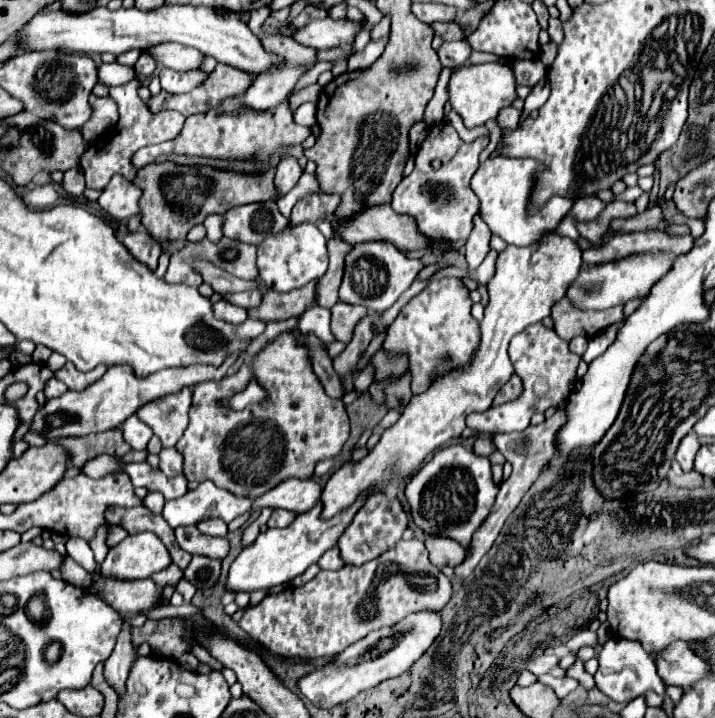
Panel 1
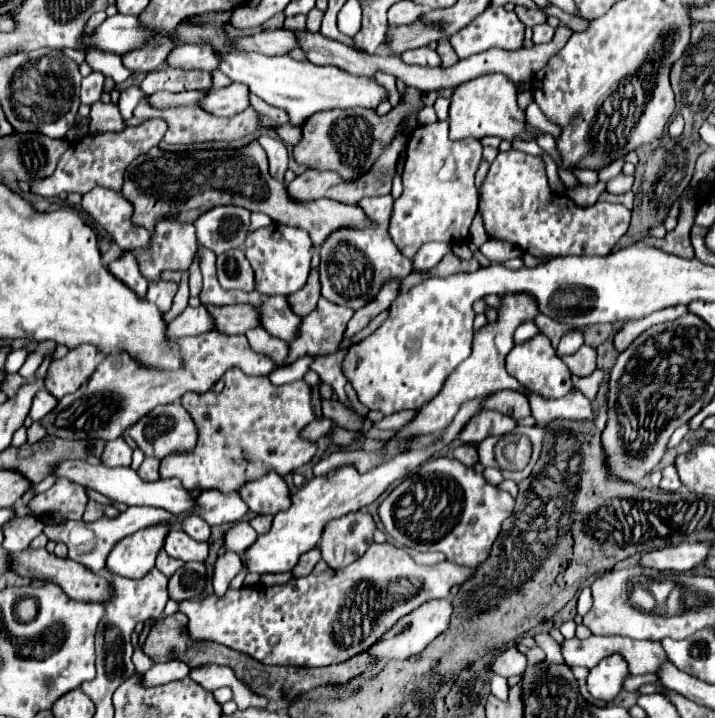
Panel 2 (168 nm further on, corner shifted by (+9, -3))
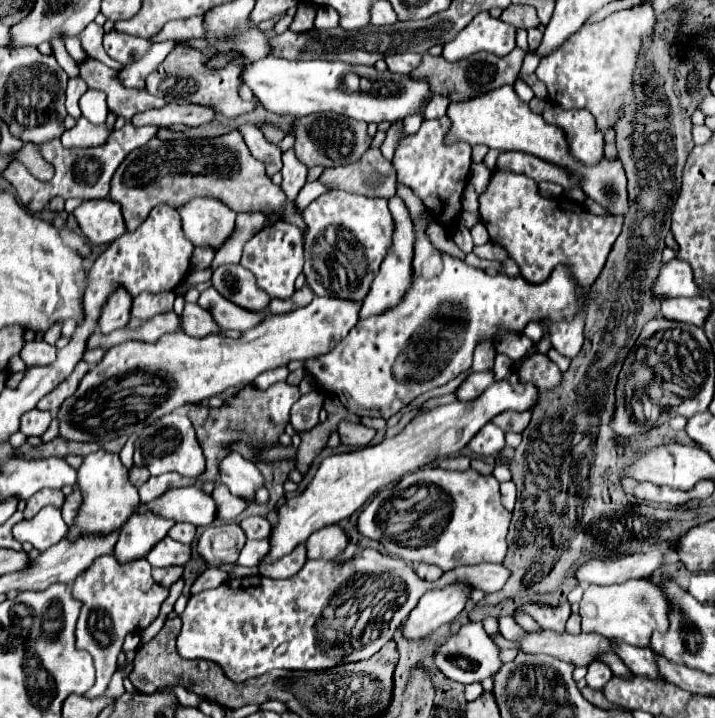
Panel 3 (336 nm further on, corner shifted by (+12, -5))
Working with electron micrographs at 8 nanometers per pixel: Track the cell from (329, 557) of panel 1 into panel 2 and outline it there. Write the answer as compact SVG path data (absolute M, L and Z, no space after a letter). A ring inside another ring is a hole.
M311 549L311 551L303 553L303 557L299 557L299 561L297 561L295 569L291 571L291 575L293 575L293 577L305 577L307 573L311 573L311 569L315 567L315 563L317 563L319 559L321 559L319 549Z

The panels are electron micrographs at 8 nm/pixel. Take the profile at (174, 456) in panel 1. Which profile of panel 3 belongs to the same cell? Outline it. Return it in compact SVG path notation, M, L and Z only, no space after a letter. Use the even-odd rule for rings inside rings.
M132 467L130 469L130 481L134 487L140 487L144 485L144 481L150 479L150 471L146 467Z

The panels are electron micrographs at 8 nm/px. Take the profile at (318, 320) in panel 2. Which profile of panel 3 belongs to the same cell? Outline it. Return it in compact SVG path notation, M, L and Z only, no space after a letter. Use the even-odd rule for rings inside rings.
M316 297L310 305L300 307L288 315L268 315L264 323L242 333L242 337L238 339L232 339L226 335L208 335L208 337L196 339L196 337L184 335L184 331L168 333L160 337L156 343L128 339L120 345L110 347L104 359L90 367L86 377L80 381L76 393L62 403L58 411L58 423L60 423L58 435L62 439L96 441L96 443L106 443L120 435L134 435L138 429L138 423L150 425L152 421L172 413L184 403L202 403L212 395L224 393L228 387L250 383L260 373L288 365L294 359L306 361L328 353L356 325L358 309L360 309L360 303L352 303L346 299Z

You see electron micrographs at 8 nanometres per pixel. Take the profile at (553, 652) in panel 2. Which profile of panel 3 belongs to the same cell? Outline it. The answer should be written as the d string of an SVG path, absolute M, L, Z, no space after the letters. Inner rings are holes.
M500 617L500 633L508 641L514 641L514 639L520 639L520 635L526 635L526 631L514 621L514 617Z

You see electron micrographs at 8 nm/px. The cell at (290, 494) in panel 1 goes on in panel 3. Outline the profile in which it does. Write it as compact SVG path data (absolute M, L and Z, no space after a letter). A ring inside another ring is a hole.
M234 451L220 463L220 483L224 483L232 491L232 495L254 503L256 489L264 487L264 475L256 467L256 463L244 459Z

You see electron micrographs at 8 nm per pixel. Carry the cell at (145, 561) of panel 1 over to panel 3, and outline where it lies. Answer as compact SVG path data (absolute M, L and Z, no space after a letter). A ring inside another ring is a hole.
M134 513L120 531L120 539L114 547L114 555L116 559L120 559L120 563L130 563L136 559L144 559L148 555L148 551L152 551L152 547L164 539L170 531L174 523L170 519L146 513Z

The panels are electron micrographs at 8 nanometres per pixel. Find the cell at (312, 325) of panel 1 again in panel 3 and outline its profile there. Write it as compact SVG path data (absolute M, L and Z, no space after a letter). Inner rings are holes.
M208 287L206 291L200 293L198 305L208 309L214 315L214 319L222 325L222 329L248 331L248 329L256 327L256 323L262 323L266 317L266 311L254 313L254 311L244 311L242 307L236 307L236 303L232 305L232 301L218 295L218 291L214 287Z

